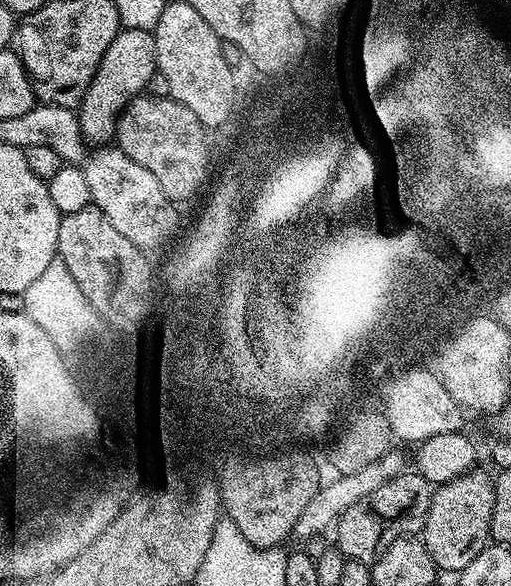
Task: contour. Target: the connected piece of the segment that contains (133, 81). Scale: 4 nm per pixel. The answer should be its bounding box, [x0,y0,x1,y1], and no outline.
[77,28,157,142]

